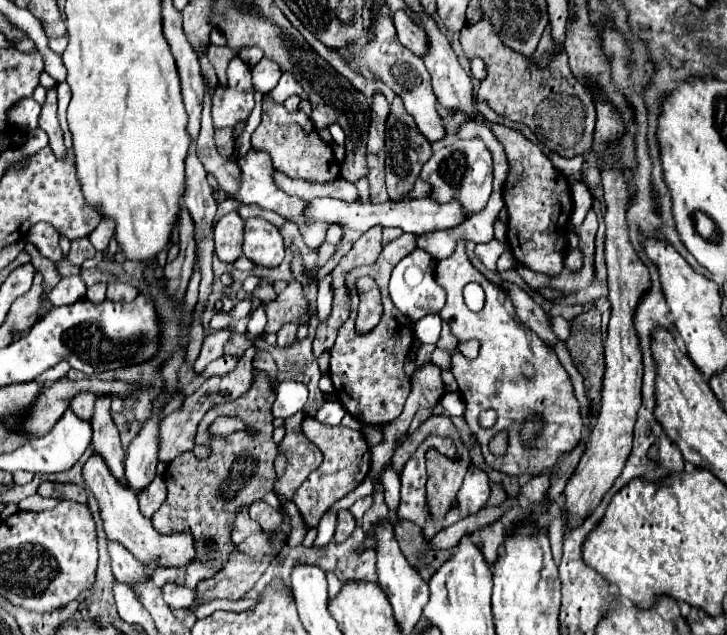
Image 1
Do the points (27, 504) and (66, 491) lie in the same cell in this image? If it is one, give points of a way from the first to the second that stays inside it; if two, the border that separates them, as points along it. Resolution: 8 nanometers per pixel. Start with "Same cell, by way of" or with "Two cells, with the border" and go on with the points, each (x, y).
Two cells, with the border (37, 493), (41, 494), (43, 497), (57, 498), (59, 500)

